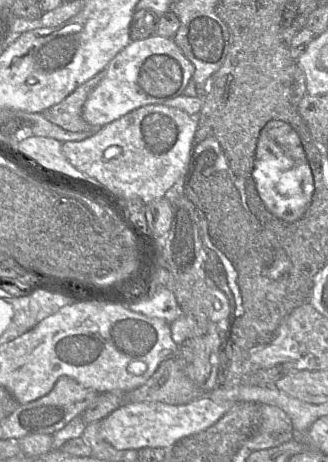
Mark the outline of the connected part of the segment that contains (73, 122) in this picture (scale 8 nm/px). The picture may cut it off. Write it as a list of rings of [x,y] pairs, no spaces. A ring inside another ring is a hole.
[[[105,69],[77,87],[60,103],[43,111],[43,116],[48,121],[68,131],[79,132],[88,131],[93,128],[101,128],[88,124],[83,119],[82,112],[88,95],[104,76]]]

